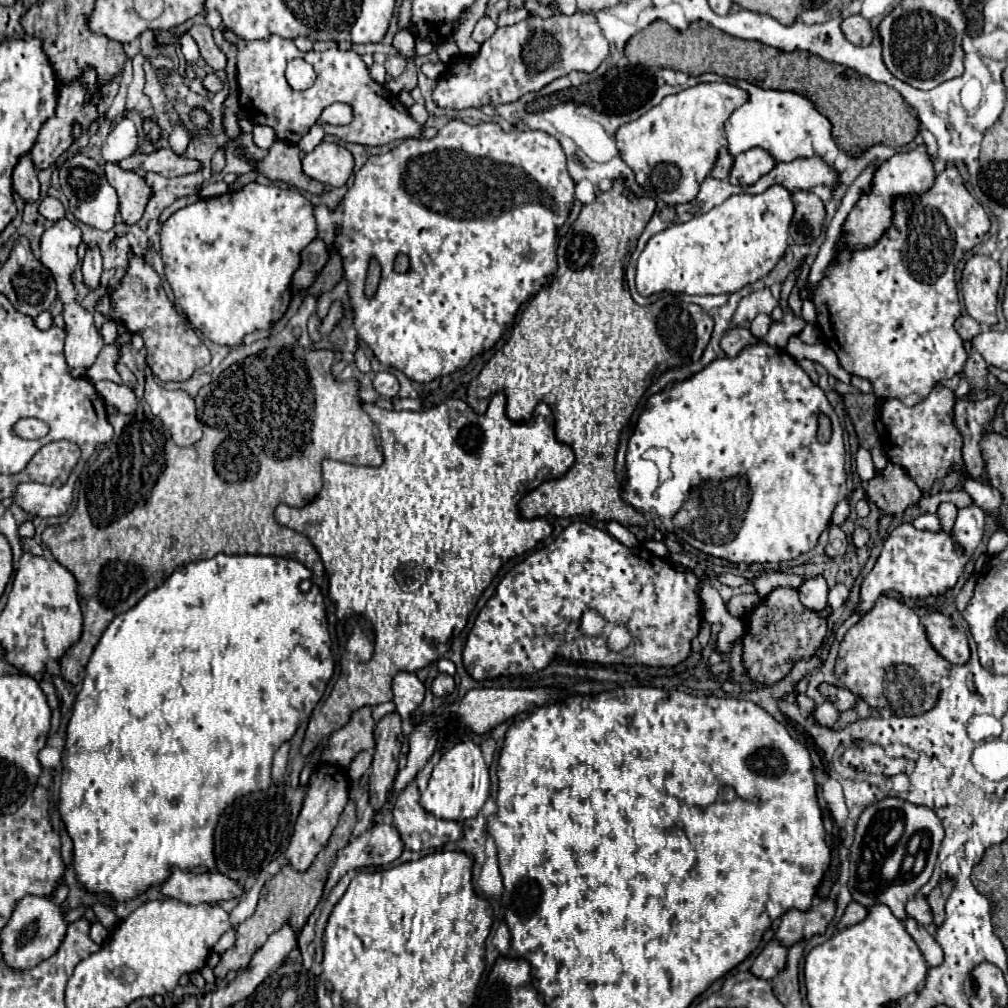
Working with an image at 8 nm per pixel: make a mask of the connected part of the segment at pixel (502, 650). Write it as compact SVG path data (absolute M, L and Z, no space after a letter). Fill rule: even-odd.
M572 522L562 534L546 548L530 554L520 564L516 564L498 584L494 596L480 610L466 646L464 646L464 666L474 680L486 680L488 672L494 670L494 660L516 660L516 644L522 644L522 660L536 660L536 672L544 670L554 658L564 656L572 662L598 662L598 664L644 664L644 666L666 666L672 668L684 662L690 654L690 642L698 636L702 622L702 602L698 596L700 580L692 570L678 570L672 562L662 560L644 546L628 548L614 536L586 524ZM588 608L598 610L606 620L624 624L634 636L636 646L630 656L616 654L606 646L604 636L586 636L580 630L580 616Z

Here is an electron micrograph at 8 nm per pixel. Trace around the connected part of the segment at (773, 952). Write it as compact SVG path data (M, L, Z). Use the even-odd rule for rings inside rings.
M772 940L758 954L758 958L754 960L750 972L756 978L772 980L780 970L784 970L784 966L786 966L786 954L788 954L788 950L778 940Z

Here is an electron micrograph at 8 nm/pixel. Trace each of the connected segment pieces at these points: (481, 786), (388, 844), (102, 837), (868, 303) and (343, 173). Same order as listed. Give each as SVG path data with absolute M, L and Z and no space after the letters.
M458 740L452 748L442 752L440 762L434 766L432 776L428 780L428 788L420 796L420 804L426 812L440 820L464 822L474 818L489 797L489 768L482 758L480 746L472 740Z
M372 824L366 834L359 836L337 853L332 866L326 890L330 890L348 870L358 870L366 866L386 866L394 862L404 850L400 834L394 826Z
M216 554L214 558L208 560L198 560L198 562L190 562L186 566L176 568L164 582L162 586L158 586L158 590L152 590L150 594L146 594L146 598L142 598L142 602L138 602L138 606L134 606L134 610L128 610L124 614L120 614L118 618L114 618L114 622L110 622L110 626L104 630L98 646L94 648L94 654L90 656L86 670L84 670L84 680L82 680L82 690L76 696L74 708L72 708L72 716L68 722L68 740L66 746L62 750L62 776L60 776L60 802L58 802L58 814L64 822L64 828L68 832L68 836L74 842L74 870L76 870L76 878L80 882L80 886L86 892L104 892L110 894L116 902L126 902L136 898L138 894L146 892L150 886L160 886L166 882L166 878L170 876L172 866L180 868L180 870L192 870L196 866L204 866L208 872L214 872L214 830L218 824L218 816L222 814L222 810L232 804L236 798L256 792L256 790L268 790L272 780L270 780L270 766L272 766L272 756L274 752L280 748L282 742L290 740L294 736L294 732L298 730L300 722L302 722L302 712L304 712L304 720L310 718L314 706L320 702L328 680L332 678L334 672L334 658L330 652L330 634L328 634L328 620L326 620L326 612L324 612L324 602L322 602L322 594L318 590L318 586L312 582L312 572L302 566L300 562L288 560L288 558L274 558L274 556L262 556L262 554L244 554L244 556L226 556L226 554Z
M948 166L926 194L898 196L894 200L894 222L876 246L856 252L842 250L838 252L838 262L826 268L814 292L822 340L836 350L846 372L872 382L878 398L898 398L906 406L914 406L922 402L938 382L964 370L966 350L954 330L954 320L962 312L954 270L962 254L982 242L988 228L988 214L966 190L960 172Z
M320 142L310 154L302 158L304 174L328 184L328 186L344 186L354 170L354 158L350 150L334 142Z

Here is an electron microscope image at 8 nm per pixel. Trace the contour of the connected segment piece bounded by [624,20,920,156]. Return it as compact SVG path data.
M656 20L646 30L634 34L624 50L630 64L642 66L662 66L672 70L682 70L690 76L700 76L704 72L716 72L720 76L746 80L758 84L760 88L790 90L806 96L814 106L832 122L832 136L840 150L850 156L858 156L874 144L886 144L892 148L906 146L914 140L920 130L918 120L910 114L906 100L890 86L872 82L858 72L832 64L814 56L810 52L782 52L778 48L742 40L724 34L722 30L710 26L708 22L694 22L688 32L674 30L668 22Z

